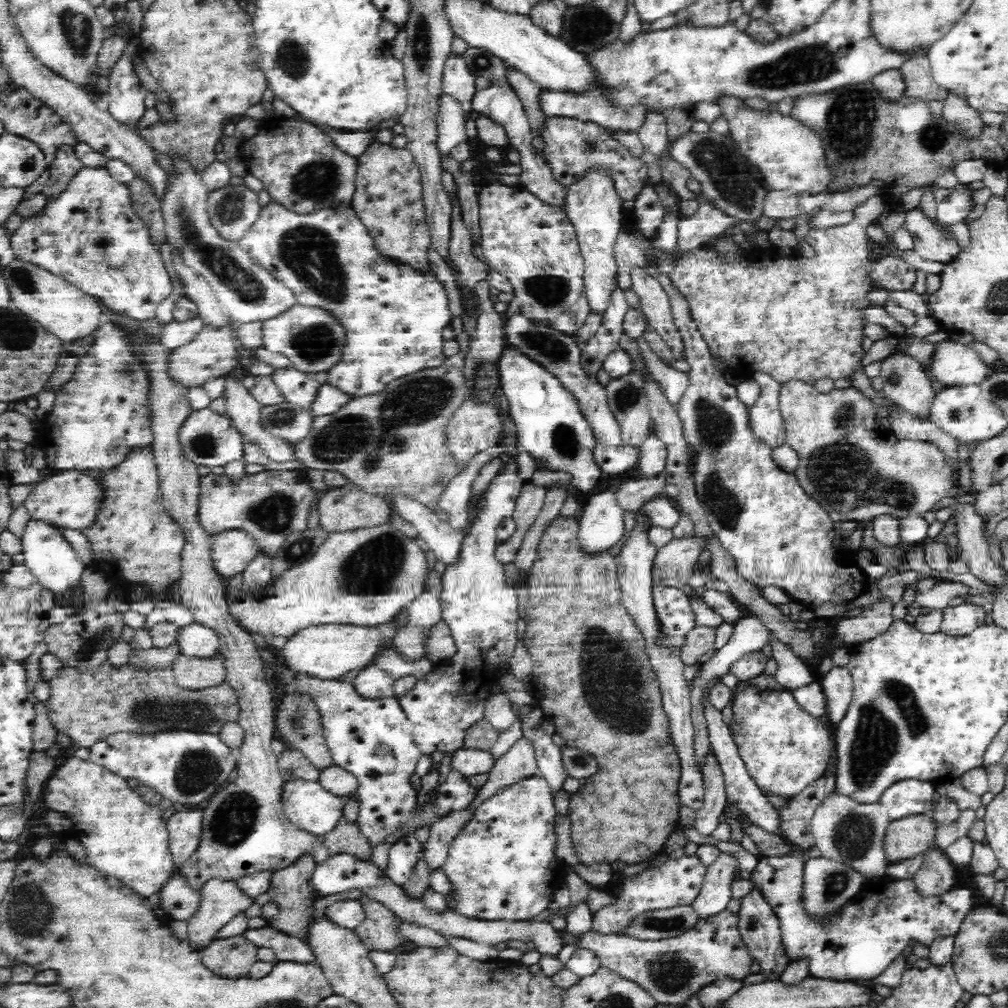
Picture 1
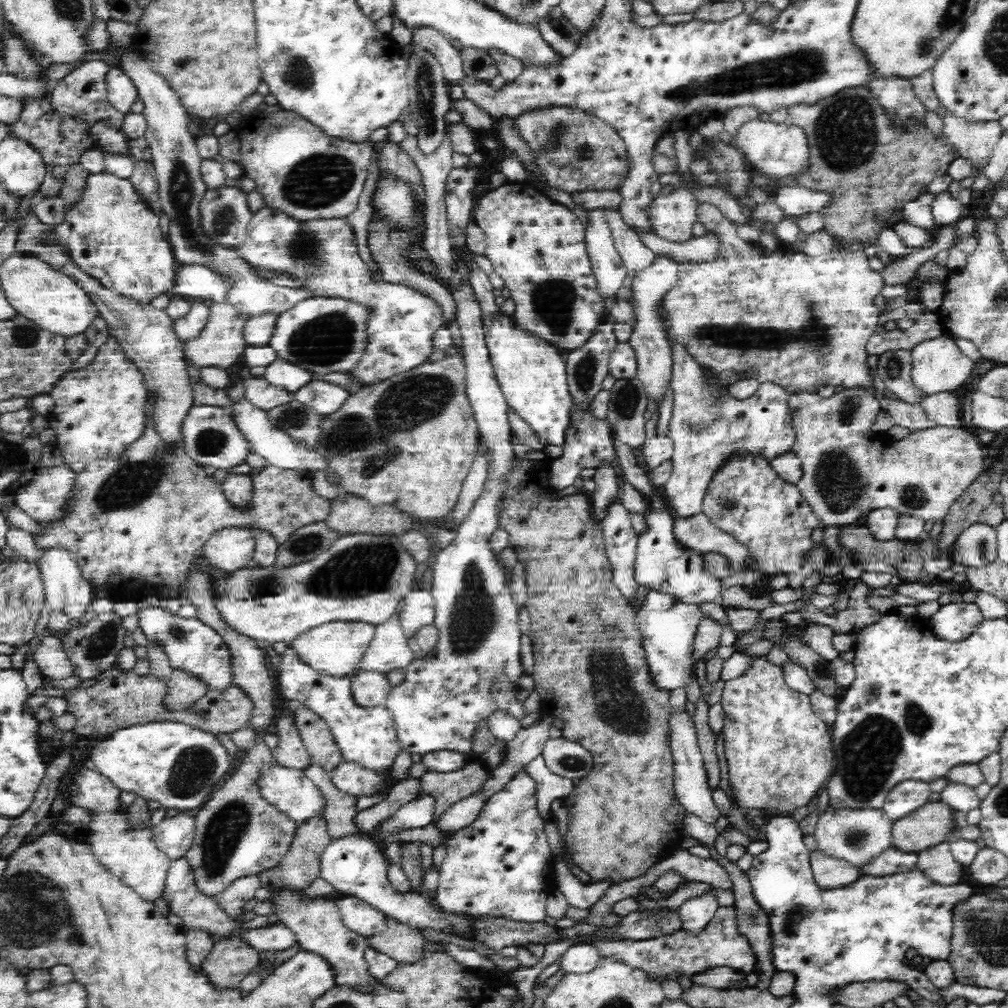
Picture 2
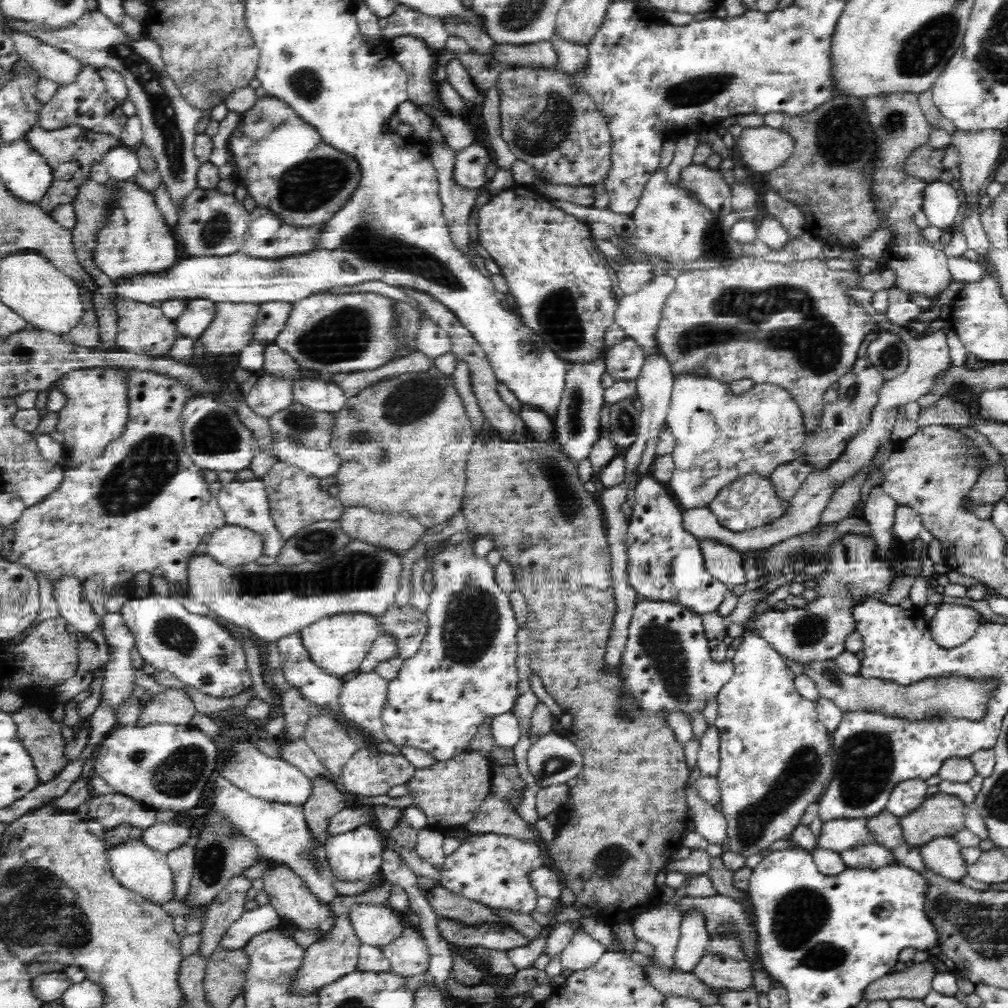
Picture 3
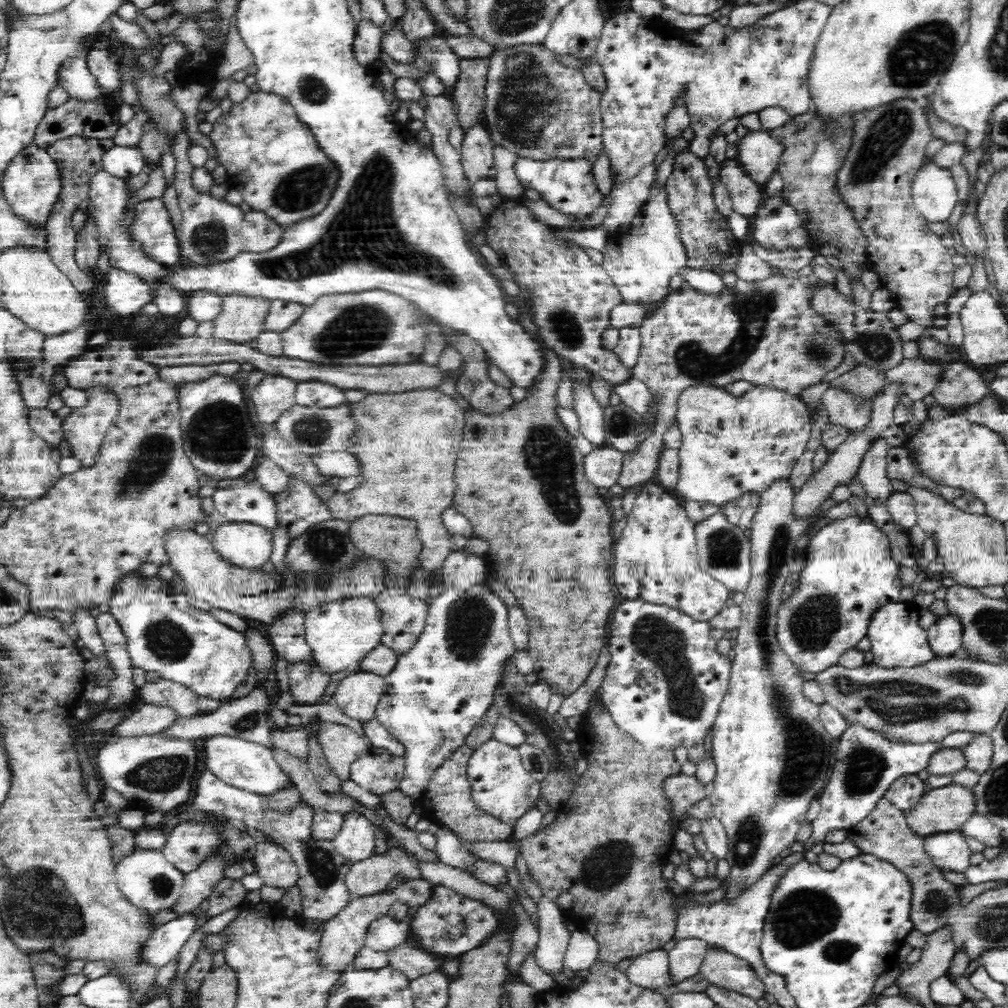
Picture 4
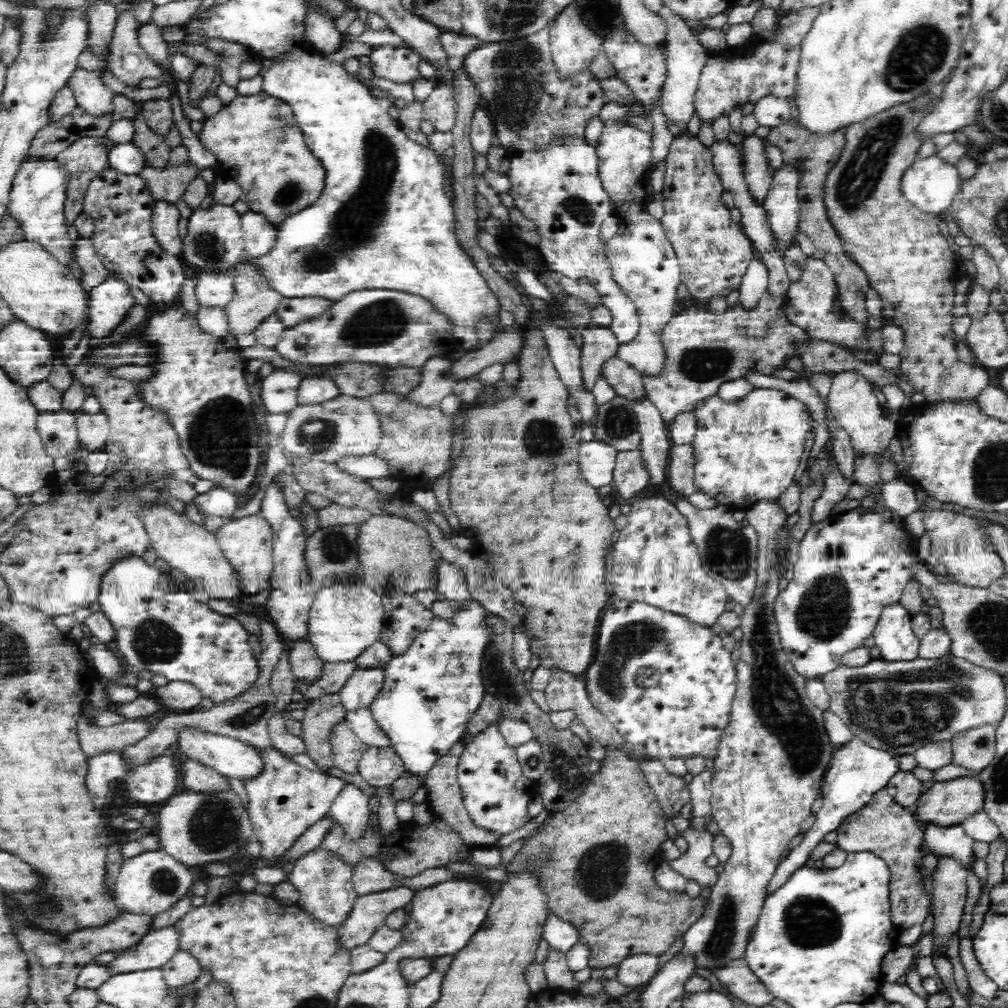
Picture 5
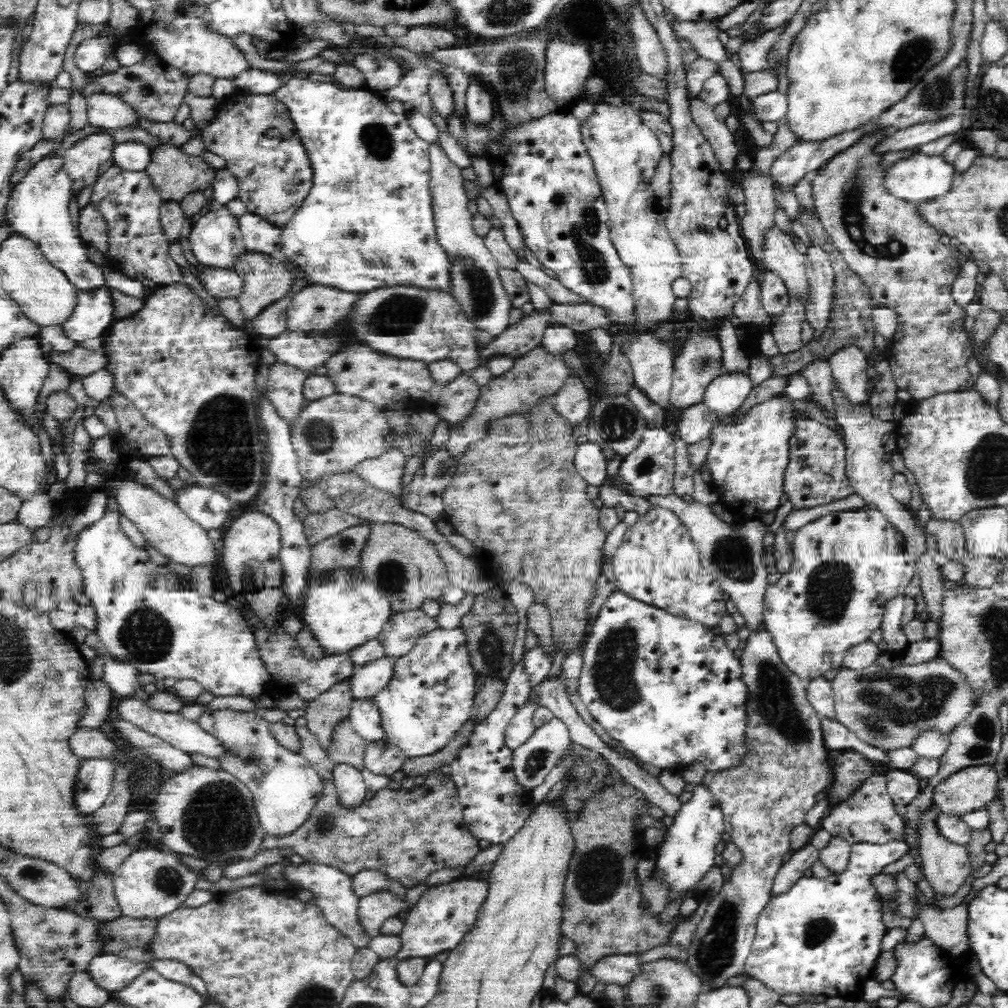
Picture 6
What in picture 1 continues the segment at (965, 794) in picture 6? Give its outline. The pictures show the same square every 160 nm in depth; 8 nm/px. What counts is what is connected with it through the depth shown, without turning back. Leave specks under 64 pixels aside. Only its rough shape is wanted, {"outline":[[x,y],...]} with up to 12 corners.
{"outline":[[926,813],[891,821],[887,864],[927,853],[936,826]]}

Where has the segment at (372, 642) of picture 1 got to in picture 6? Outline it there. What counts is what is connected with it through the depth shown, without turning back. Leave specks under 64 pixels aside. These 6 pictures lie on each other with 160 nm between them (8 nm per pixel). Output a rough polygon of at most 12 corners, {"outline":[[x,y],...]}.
{"outline":[[361,567],[305,593],[302,622],[327,654],[376,639],[391,604]]}

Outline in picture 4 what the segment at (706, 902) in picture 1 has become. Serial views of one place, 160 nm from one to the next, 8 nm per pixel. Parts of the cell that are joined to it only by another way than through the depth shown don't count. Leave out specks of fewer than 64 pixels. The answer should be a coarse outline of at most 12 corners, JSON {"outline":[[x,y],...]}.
{"outline":[[680,939],[667,952],[670,982],[698,974],[707,952],[701,939]]}

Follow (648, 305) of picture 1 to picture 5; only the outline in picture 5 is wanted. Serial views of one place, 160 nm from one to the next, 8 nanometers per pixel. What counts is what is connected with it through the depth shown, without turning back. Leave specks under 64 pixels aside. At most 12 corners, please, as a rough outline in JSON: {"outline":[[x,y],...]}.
{"outline":[[781,390],[695,403],[694,487],[750,510],[792,485],[811,417]]}

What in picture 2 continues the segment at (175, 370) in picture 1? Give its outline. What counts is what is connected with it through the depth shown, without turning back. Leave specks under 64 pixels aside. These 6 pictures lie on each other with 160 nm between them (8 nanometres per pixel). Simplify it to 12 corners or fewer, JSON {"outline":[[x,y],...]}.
{"outline":[[213,303],[204,328],[183,343],[186,364],[228,370],[245,352],[249,319]]}

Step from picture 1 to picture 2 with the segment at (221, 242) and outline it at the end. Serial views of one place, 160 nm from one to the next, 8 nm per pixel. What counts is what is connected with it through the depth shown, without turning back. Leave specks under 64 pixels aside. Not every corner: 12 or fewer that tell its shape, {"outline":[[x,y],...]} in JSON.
{"outline":[[131,46],[118,68],[144,104],[176,264],[220,277],[249,318],[311,297],[262,277],[201,225],[208,188],[178,95]]}

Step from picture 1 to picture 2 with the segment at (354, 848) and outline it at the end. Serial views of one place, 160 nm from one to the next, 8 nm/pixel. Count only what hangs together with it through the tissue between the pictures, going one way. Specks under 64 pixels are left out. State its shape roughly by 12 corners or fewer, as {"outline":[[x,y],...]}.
{"outline":[[313,762],[304,770],[326,799],[331,840],[372,837],[356,823],[356,797],[340,792]]}

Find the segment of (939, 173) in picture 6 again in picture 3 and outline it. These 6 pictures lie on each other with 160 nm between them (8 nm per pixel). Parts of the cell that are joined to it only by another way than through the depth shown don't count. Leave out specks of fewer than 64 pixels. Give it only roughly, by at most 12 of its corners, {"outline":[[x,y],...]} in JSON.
{"outline":[[928,183],[923,212],[932,226],[950,229],[960,212],[956,189]]}

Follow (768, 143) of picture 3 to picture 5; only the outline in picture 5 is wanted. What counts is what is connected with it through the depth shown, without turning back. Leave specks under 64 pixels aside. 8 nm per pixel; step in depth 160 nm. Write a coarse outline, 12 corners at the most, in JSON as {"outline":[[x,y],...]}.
{"outline":[[746,135],[740,145],[748,192],[764,206],[773,180],[766,140]]}

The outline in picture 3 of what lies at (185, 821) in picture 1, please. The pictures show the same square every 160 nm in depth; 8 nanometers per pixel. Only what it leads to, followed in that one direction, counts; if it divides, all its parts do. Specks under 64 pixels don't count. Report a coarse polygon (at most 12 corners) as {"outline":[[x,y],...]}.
{"outline":[[158,822],[142,839],[164,854],[190,843],[193,825]]}

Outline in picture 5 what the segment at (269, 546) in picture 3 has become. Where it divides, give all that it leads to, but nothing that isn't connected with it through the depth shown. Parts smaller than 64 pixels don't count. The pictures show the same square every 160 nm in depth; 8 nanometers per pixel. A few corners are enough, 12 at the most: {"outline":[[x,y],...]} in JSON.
{"outline":[[213,487],[194,496],[192,503],[203,518],[228,520],[237,496]]}

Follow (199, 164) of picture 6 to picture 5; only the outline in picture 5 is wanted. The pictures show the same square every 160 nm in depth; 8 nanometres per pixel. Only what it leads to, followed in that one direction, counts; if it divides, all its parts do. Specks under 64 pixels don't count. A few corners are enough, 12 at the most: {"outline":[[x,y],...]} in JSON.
{"outline":[[147,166],[139,175],[157,201],[177,204],[202,168]]}

